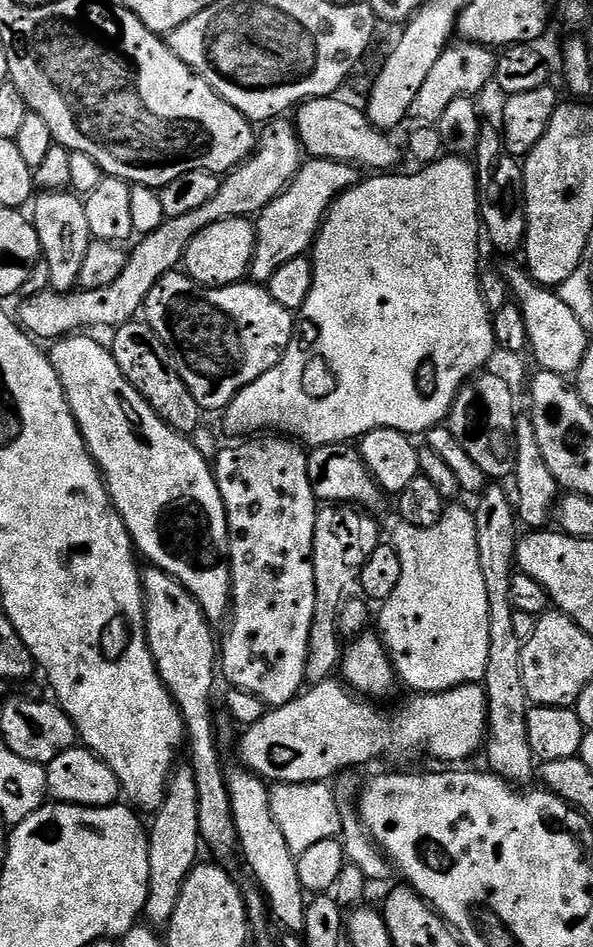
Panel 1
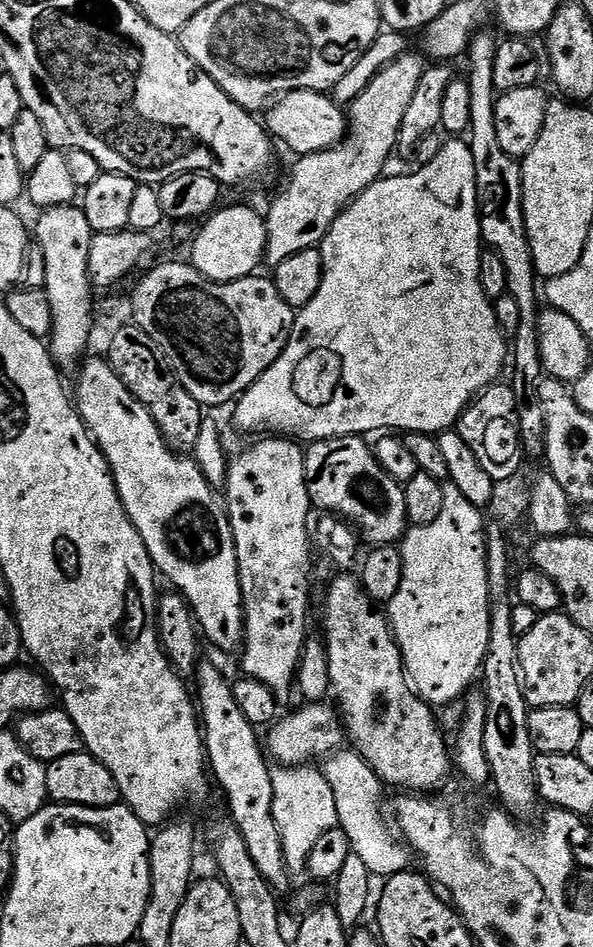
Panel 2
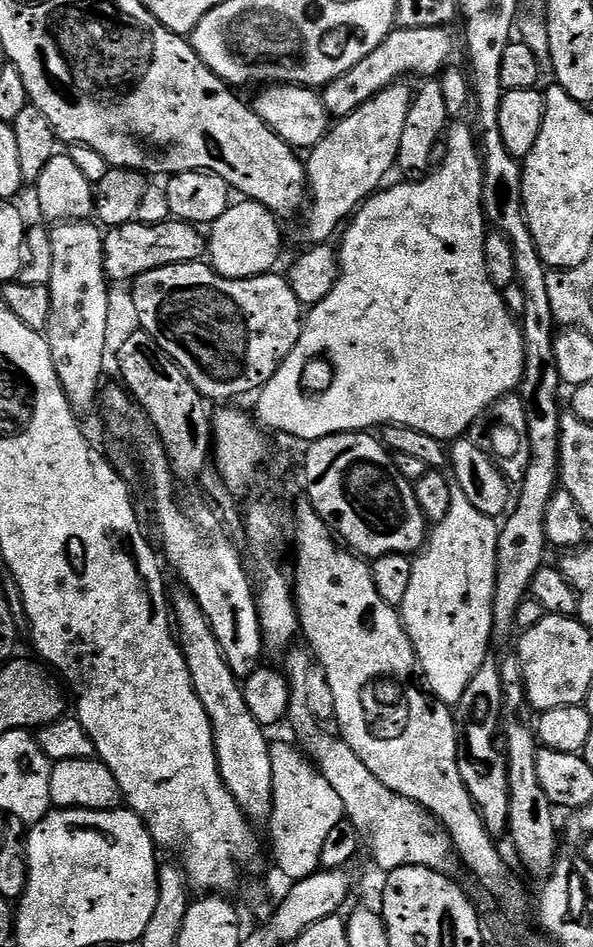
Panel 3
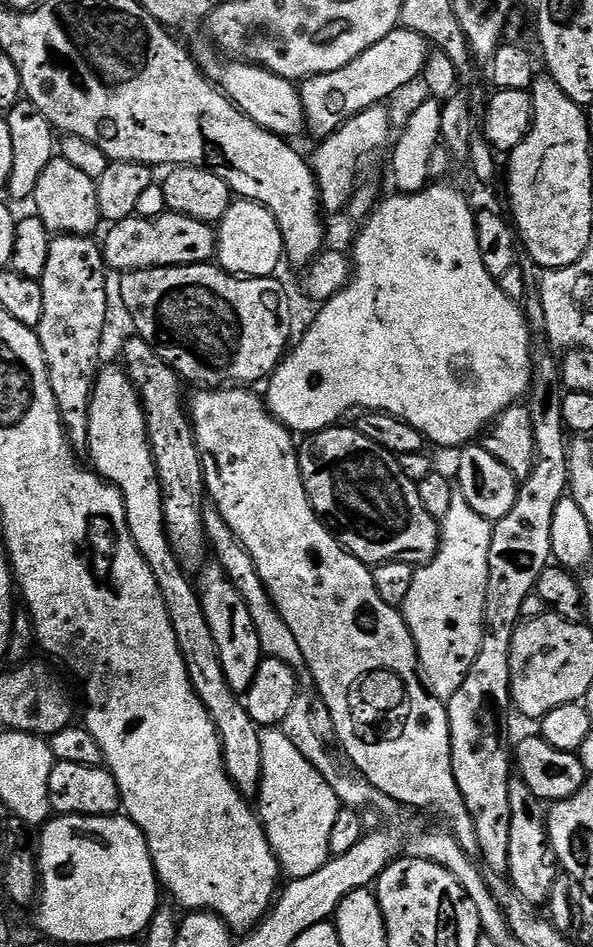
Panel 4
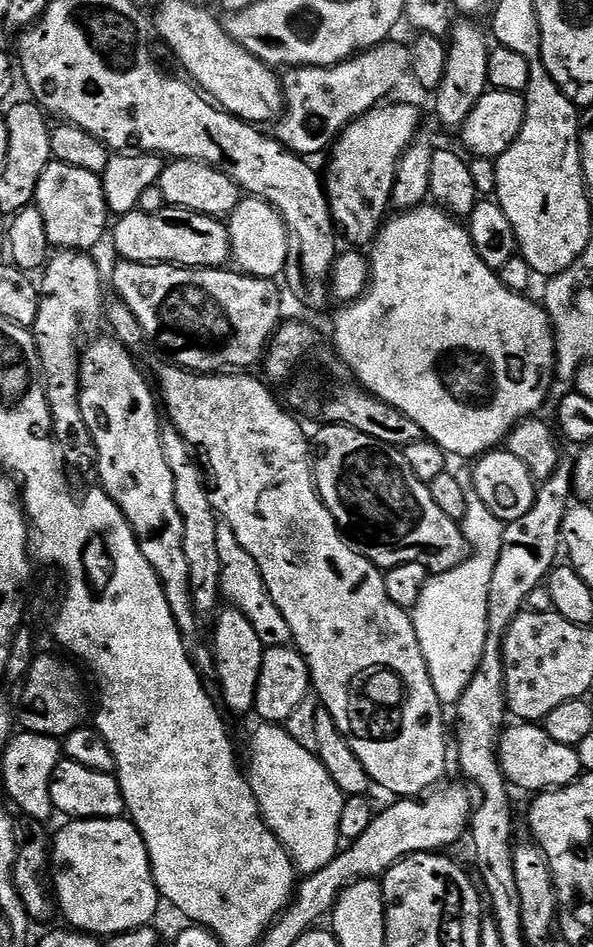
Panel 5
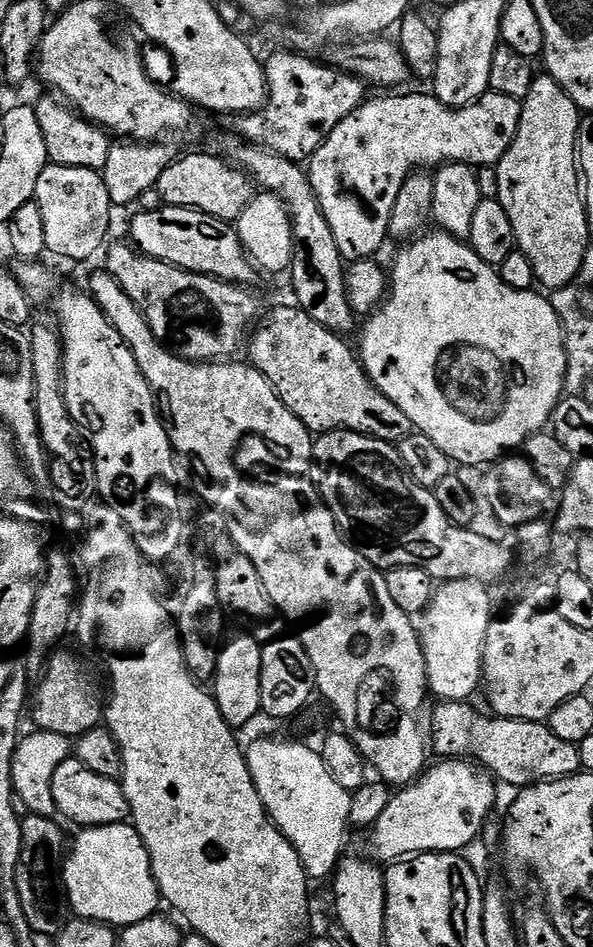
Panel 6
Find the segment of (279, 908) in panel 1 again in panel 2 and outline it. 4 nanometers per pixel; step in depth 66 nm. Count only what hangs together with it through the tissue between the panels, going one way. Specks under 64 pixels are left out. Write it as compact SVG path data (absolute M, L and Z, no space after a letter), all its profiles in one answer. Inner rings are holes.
M207 662L199 665L197 674L194 696L202 717L207 767L228 799L227 815L238 826L242 838L246 838L246 850L250 850L254 866L262 870L262 878L266 878L273 889L281 890L287 886L290 873L282 854L282 834L278 834L278 822L274 822L273 769L268 768L270 760L262 747L261 737L260 740L256 737L257 725L252 724L238 707L231 679L227 680L214 665Z

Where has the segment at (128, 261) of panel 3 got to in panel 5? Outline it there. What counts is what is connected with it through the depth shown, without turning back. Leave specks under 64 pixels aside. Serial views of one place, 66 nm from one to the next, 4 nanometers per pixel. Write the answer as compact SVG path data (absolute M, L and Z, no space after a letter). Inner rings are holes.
M165 206L160 212L139 210L119 217L110 230L110 240L120 260L139 264L179 264L181 268L223 268L232 255L228 226L223 219L204 216L185 208Z

